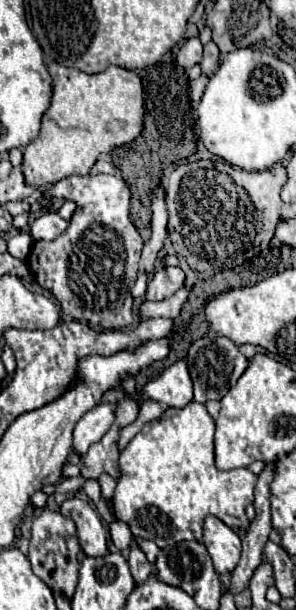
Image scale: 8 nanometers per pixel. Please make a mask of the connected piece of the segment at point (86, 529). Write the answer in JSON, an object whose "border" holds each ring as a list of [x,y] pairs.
{"border":[[[81,498],[65,500],[59,512],[75,522],[83,554],[87,556],[107,554],[107,536],[105,536],[101,518],[97,516],[97,512],[91,508],[87,500],[81,500]]]}

